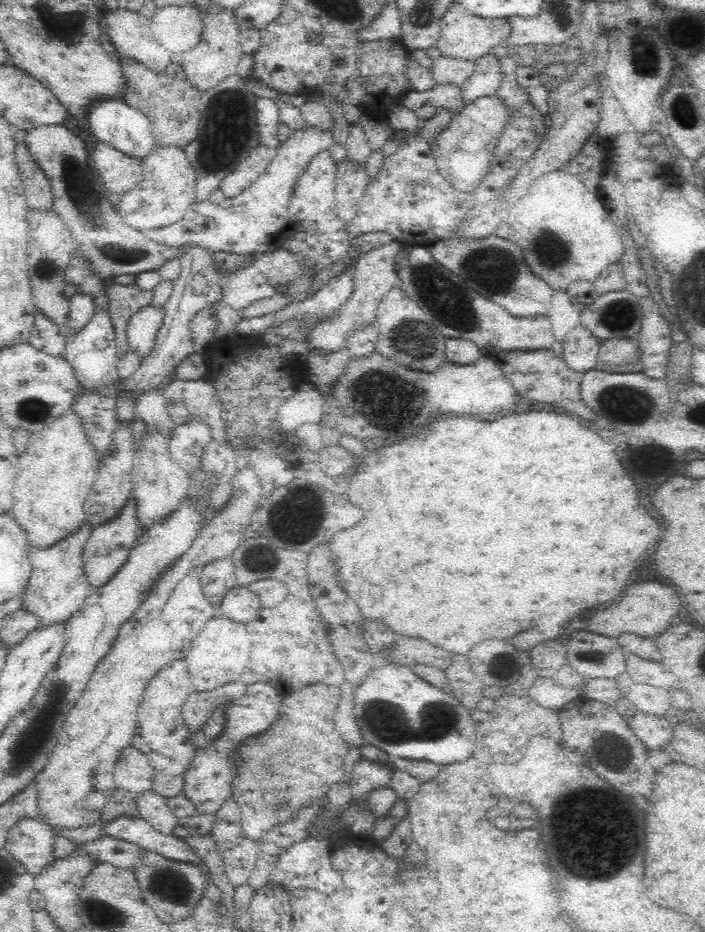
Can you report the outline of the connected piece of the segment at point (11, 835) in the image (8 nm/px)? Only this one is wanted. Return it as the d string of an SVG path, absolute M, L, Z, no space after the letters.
M22 818L18 820L7 835L5 843L5 849L14 859L20 864L24 865L24 868L31 874L40 874L50 862L54 862L52 856L52 850L54 850L56 835L50 825L42 824L39 819L34 818Z

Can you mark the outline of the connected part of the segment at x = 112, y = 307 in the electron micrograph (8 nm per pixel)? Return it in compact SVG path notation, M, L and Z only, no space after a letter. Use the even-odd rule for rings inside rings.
M124 282L121 285L108 286L109 311L115 328L117 356L124 357L129 348L127 324L129 318L142 307L150 305L153 292L145 292Z

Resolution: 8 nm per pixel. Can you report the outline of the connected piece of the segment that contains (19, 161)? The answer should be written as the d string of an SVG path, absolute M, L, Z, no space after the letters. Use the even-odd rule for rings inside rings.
M20 137L15 146L16 164L24 185L25 199L29 209L52 211L54 197L46 173L33 159L28 145Z

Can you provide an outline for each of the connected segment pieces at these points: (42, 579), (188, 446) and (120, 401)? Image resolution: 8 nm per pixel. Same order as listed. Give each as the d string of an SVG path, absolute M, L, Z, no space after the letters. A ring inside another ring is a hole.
M85 521L80 524L80 528L66 536L62 542L56 542L56 546L50 546L48 550L30 550L30 562L32 562L32 576L30 584L20 596L16 605L39 618L41 626L52 626L52 624L62 624L72 619L83 602L92 593L92 586L86 576L83 565L83 548L90 538L94 526Z
M198 419L196 426L198 430L192 430L188 426L184 430L182 428L179 431L174 430L169 440L171 457L187 473L190 470L201 469L201 454L212 439L211 428L208 424Z
M186 245L186 250L179 258L181 273L180 278L173 284L173 292L170 299L163 306L164 318L156 334L152 351L142 359L138 370L121 382L121 391L117 396L116 416L119 423L126 424L137 417L134 409L134 400L146 392L157 388L164 379L168 379L173 371L193 352L193 336L190 332L190 320L192 316L208 307L210 302L220 305L222 292L220 287L221 274L218 266L214 265L209 252L198 246Z

